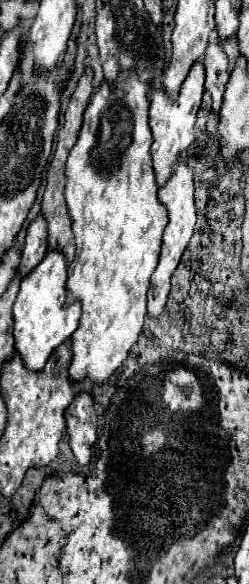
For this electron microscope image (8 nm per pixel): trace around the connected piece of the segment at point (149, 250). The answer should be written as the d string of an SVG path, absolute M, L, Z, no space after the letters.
M122 72L114 82L114 90L102 82L84 112L78 142L70 150L70 158L66 162L64 198L76 240L76 256L68 270L66 296L72 302L78 300L82 304L80 326L70 338L70 382L90 380L92 386L104 384L128 358L130 348L136 344L144 326L146 292L150 288L150 276L158 264L162 234L168 222L166 208L158 202L158 186L154 182L150 156L152 132L148 126L148 90L150 86L146 86L146 82L138 82L138 76L132 72Z

